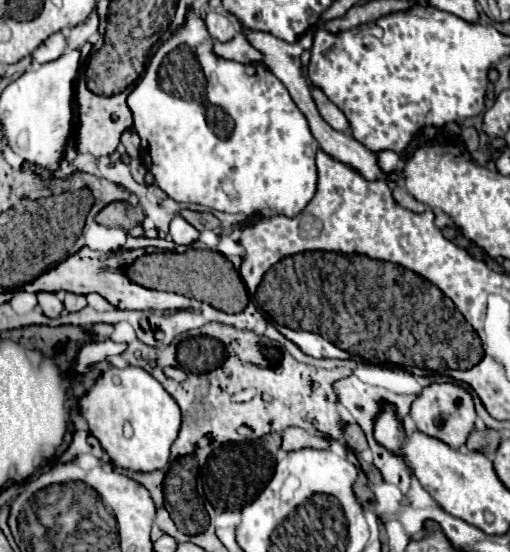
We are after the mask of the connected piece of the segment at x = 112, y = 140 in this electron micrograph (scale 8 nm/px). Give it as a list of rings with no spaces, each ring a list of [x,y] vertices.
[[[84,73],[80,74],[75,90],[75,100],[78,102],[78,120],[80,120],[78,144],[76,144],[78,152],[88,152],[88,154],[100,158],[100,156],[110,156],[116,150],[116,146],[120,144],[122,132],[128,130],[134,122],[132,112],[126,103],[129,94],[128,88],[114,96],[100,96],[88,92],[86,76]]]

